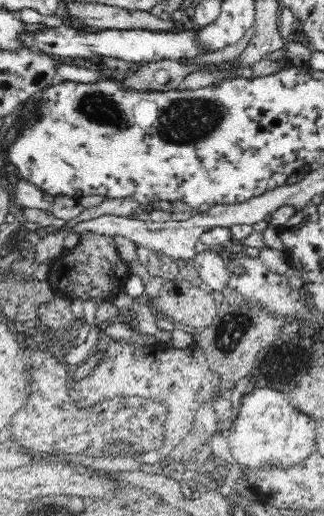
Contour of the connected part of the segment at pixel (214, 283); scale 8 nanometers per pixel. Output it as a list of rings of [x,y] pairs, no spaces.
[[[213,251],[199,253],[191,264],[199,271],[199,277],[211,288],[212,293],[222,292],[229,285],[227,266],[218,253],[213,253]]]

